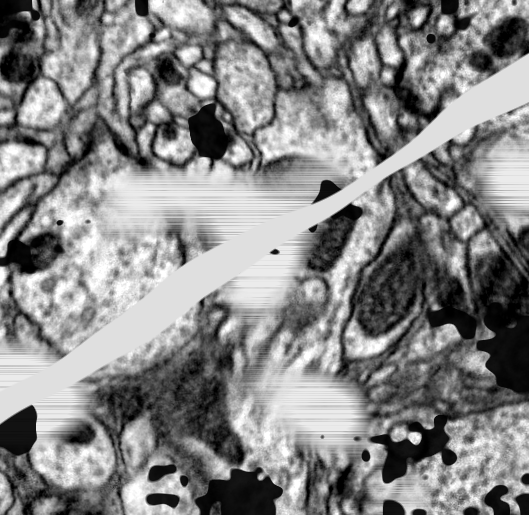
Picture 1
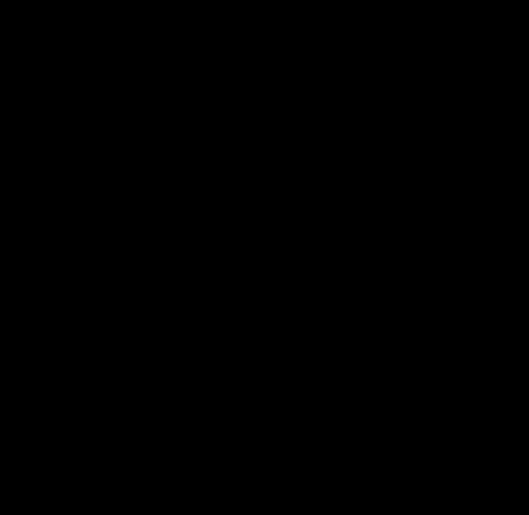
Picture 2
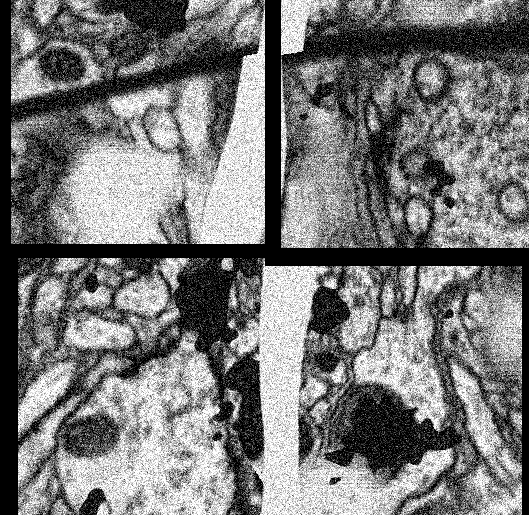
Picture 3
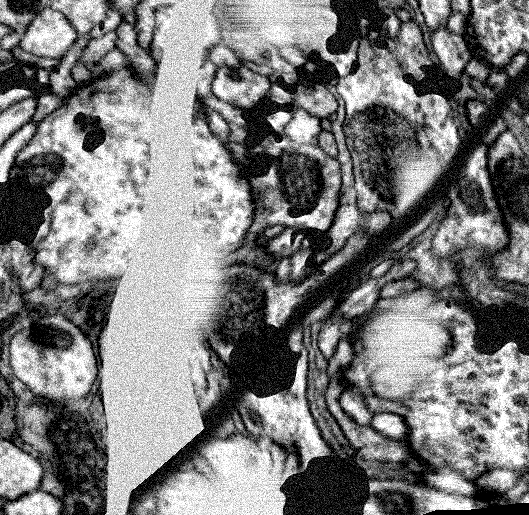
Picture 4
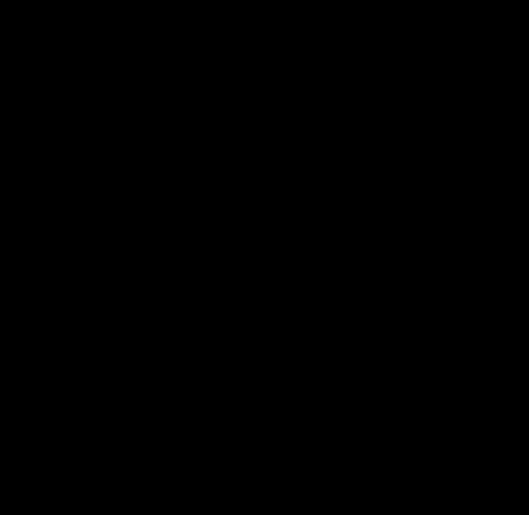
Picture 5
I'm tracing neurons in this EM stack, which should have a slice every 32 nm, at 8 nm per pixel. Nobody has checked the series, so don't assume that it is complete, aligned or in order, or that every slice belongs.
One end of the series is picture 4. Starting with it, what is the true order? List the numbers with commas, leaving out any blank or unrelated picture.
4, 1, 3

